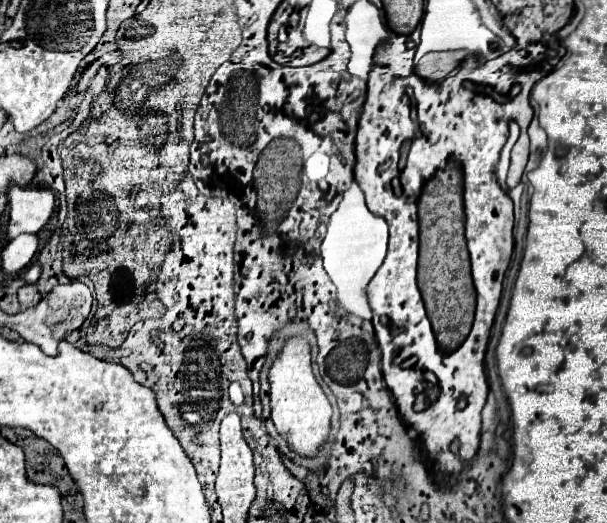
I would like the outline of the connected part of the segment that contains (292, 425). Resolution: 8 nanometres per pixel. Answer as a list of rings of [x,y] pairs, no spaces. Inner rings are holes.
[[[294,337],[284,345],[270,369],[270,405],[276,431],[286,439],[288,447],[302,457],[316,457],[330,435],[332,407],[314,379],[310,347],[300,337]]]

